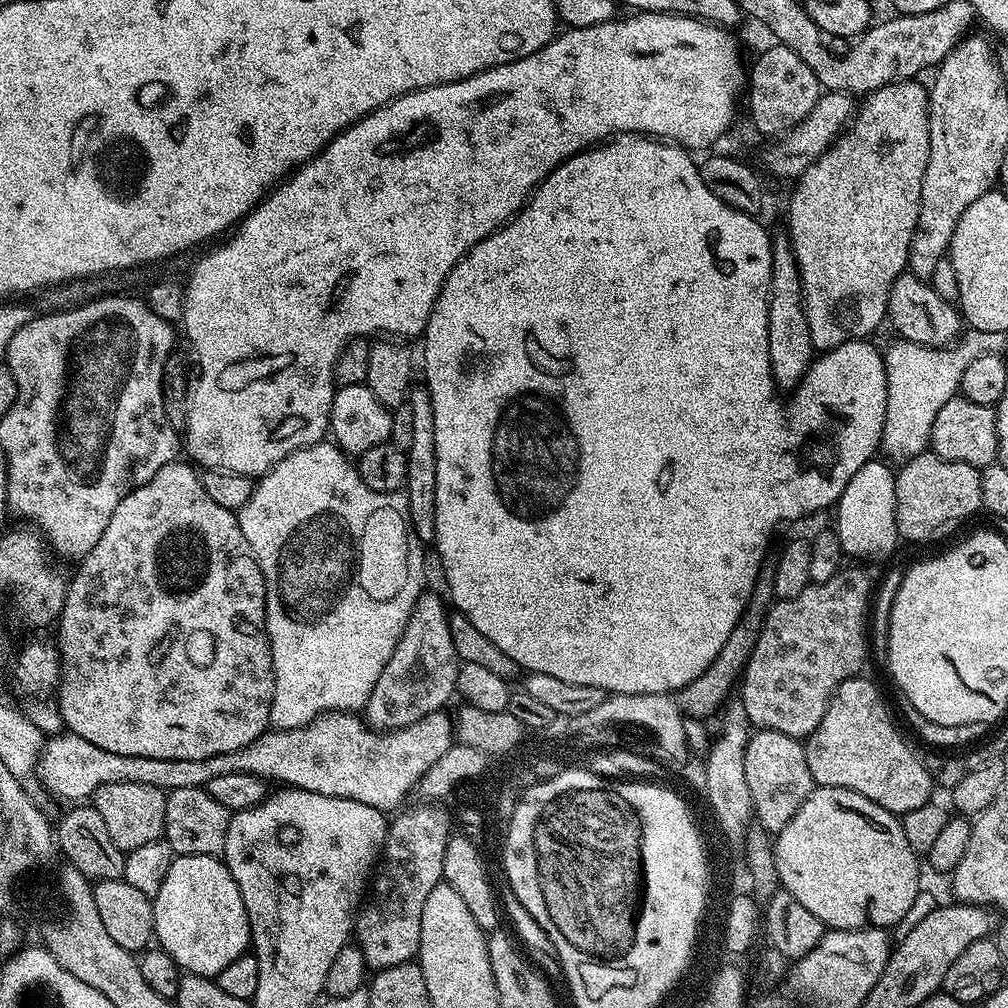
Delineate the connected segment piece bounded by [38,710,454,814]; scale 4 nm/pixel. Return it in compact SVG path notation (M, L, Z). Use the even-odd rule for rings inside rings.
M447 711L432 712L426 718L422 718L418 722L414 722L405 728L393 728L388 731L376 731L368 727L367 723L359 715L350 712L326 712L323 716L317 716L315 720L311 720L309 724L305 724L303 728L281 728L279 730L269 730L264 732L254 742L250 742L250 746L246 746L242 750L234 750L230 754L218 754L214 758L194 758L187 760L186 758L138 758L137 756L123 756L122 754L110 754L110 750L102 750L98 746L94 746L94 742L86 742L86 738L74 736L71 734L53 735L51 739L45 743L44 751L40 754L40 762L38 765L39 775L44 775L44 784L56 796L61 796L64 800L72 800L68 802L84 802L87 798L95 797L96 792L102 786L113 784L114 782L142 782L146 786L158 786L167 794L174 790L182 790L183 788L204 788L210 782L210 778L218 778L218 774L234 774L235 772L245 772L246 774L254 774L262 778L266 782L272 780L281 780L279 783L284 786L293 788L301 788L302 790L310 790L314 794L326 794L327 796L337 796L338 798L350 798L358 802L366 802L366 806L374 806L380 812L385 814L391 813L391 808L399 809L404 799L419 785L420 779L426 774L426 770L430 770L430 766L434 766L434 762L438 762L438 758L442 758L442 754L446 754L446 750L450 750L454 743L454 720L451 715L447 716Z

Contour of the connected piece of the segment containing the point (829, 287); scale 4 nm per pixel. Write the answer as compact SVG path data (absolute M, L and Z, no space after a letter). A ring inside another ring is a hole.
M919 79L900 80L897 84L887 84L878 90L869 92L859 101L854 115L847 128L836 138L835 144L822 153L810 167L795 181L796 189L788 200L788 229L786 235L791 243L792 252L796 255L800 281L804 291L804 309L806 310L806 326L810 326L812 347L816 350L837 348L851 340L862 340L871 337L871 332L881 323L885 323L888 315L888 295L890 286L908 267L910 238L914 234L914 226L918 222L918 210L922 198L922 174L926 174L926 162L930 158L930 130L928 129L928 88L920 85Z

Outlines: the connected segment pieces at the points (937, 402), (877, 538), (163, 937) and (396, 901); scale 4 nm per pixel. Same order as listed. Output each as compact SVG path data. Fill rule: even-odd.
M965 329L961 336L955 341L954 346L946 348L924 347L918 343L910 343L908 340L895 339L894 344L883 353L884 368L887 374L887 400L886 420L883 424L883 438L881 440L881 451L889 460L896 464L912 460L920 452L925 451L930 444L934 420L938 411L959 393L962 374L966 367L970 366L975 358L990 355L1003 355L1002 335L1004 331L978 331L976 329Z
M880 458L868 460L866 466L862 466L862 470L858 470L858 474L854 474L850 478L850 482L846 482L846 490L842 490L839 500L834 505L834 513L836 512L834 531L836 537L840 539L840 549L843 550L845 557L852 559L853 556L856 559L853 561L884 560L896 548L896 540L898 541L896 530L896 499L894 498L896 472L893 469L888 469L887 466L889 467Z
M176 856L166 878L162 878L162 890L152 902L154 910L155 943L185 973L214 978L234 958L245 955L250 948L250 929L246 906L238 890L238 882L215 856Z
M440 806L424 807L428 808L401 811L401 816L389 823L382 859L370 888L372 901L363 905L356 918L354 940L372 970L398 966L417 959L422 906L426 906L430 890L434 890L434 886L441 884L444 879L444 855L450 839L448 816Z

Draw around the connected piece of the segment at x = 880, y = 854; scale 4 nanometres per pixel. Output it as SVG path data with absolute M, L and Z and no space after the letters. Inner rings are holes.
M813 787L812 793L806 798L806 802L802 802L798 814L794 814L794 818L790 818L790 822L786 822L786 826L781 832L775 833L774 851L776 853L776 869L780 879L780 888L788 892L792 899L797 900L802 906L806 906L806 910L810 910L810 914L814 914L814 918L822 921L825 929L828 930L845 932L851 928L871 927L885 930L895 929L900 920L906 918L906 910L910 910L914 898L922 891L920 864L916 861L919 860L918 853L910 846L910 842L906 842L906 834L902 830L897 813L887 812L882 806L870 802L870 798L866 798L849 788Z

